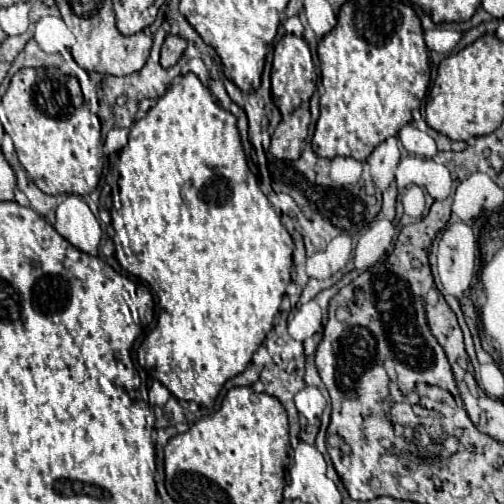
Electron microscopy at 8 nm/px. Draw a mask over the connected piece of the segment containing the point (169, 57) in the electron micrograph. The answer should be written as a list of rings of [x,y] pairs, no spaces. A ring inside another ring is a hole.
[[[167,36],[163,46],[161,46],[161,66],[163,68],[171,68],[179,62],[179,58],[183,56],[187,48],[187,42],[181,36]]]

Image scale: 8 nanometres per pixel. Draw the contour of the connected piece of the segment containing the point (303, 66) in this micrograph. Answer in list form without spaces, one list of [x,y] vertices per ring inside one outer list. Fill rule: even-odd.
[[[285,34],[277,44],[273,52],[273,76],[271,76],[271,92],[273,92],[273,102],[281,110],[283,116],[289,116],[297,106],[301,106],[308,98],[308,102],[315,90],[315,64],[313,64],[309,46],[303,38]]]

